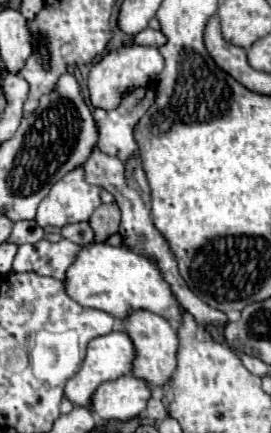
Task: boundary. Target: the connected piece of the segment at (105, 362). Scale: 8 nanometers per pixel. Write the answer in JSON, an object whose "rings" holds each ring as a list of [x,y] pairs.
{"rings":[[[112,331],[108,335],[102,335],[102,337],[96,337],[88,343],[88,351],[86,351],[86,359],[80,367],[80,371],[66,383],[64,387],[64,395],[76,403],[76,405],[84,405],[88,407],[90,403],[90,397],[94,393],[94,389],[104,383],[104,381],[114,381],[118,377],[124,377],[132,371],[132,363],[134,363],[134,357],[136,357],[136,349],[134,349],[134,343],[132,339],[128,337],[126,331]]]}

